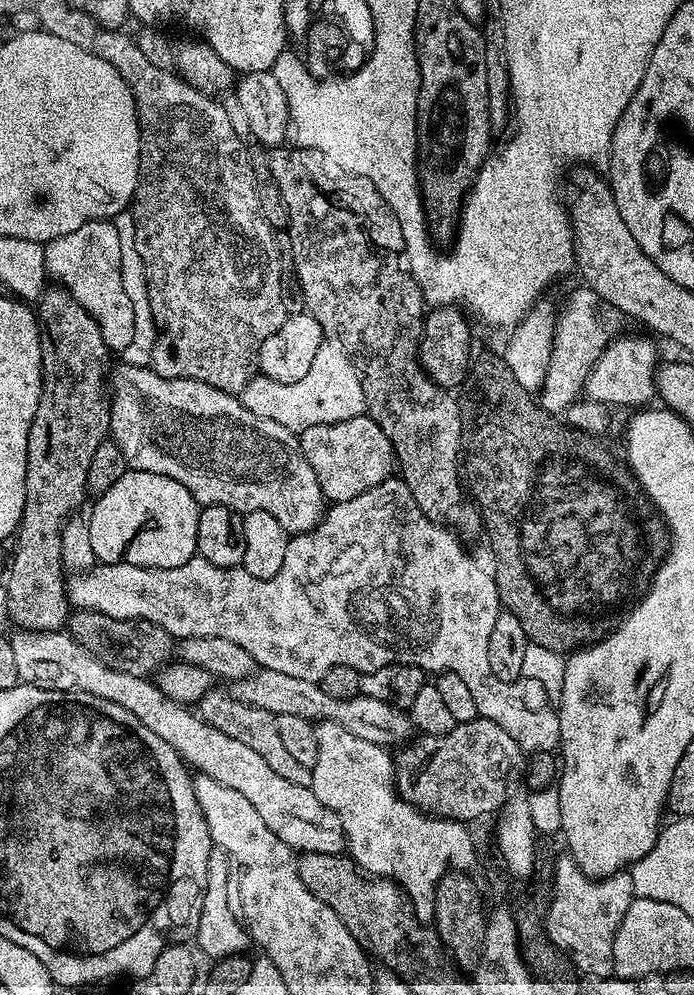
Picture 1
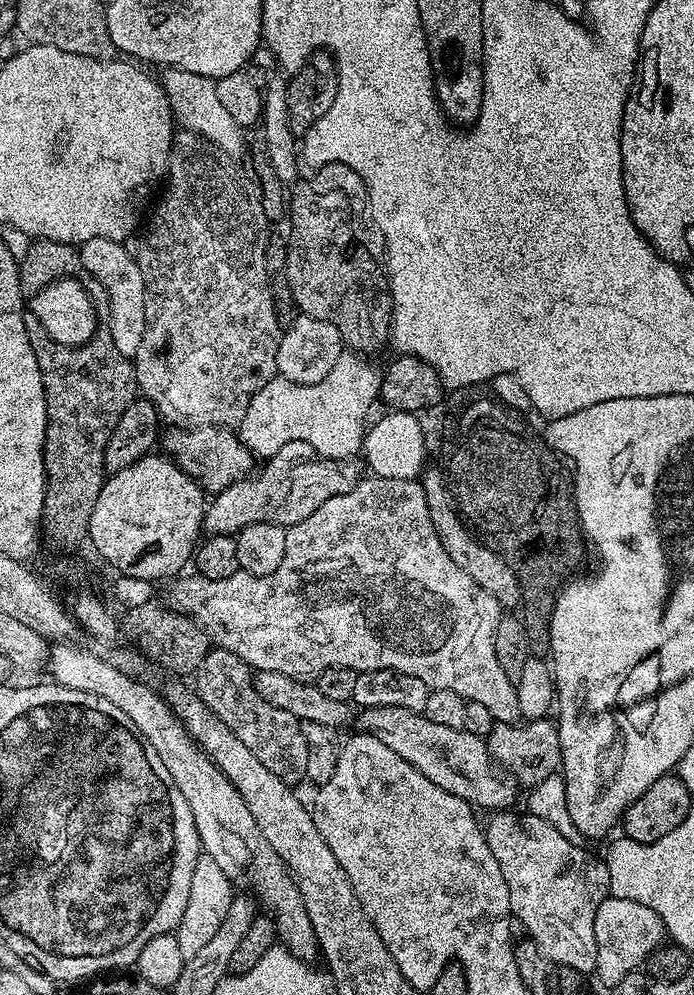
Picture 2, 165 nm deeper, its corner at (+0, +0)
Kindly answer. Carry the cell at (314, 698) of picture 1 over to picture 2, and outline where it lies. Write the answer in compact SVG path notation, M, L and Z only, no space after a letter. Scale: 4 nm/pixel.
M374 706L373 708L359 709L358 724L359 720L361 733L378 738L378 742L390 746L390 750L394 750L394 754L398 754L403 760L410 762L410 766L414 766L414 770L426 774L426 778L430 778L430 782L434 782L434 786L442 786L442 790L446 790L446 794L454 794L458 798L462 798L465 804L472 805L473 809L508 810L515 805L512 803L516 800L518 785L507 772L498 767L497 761L493 760L492 755L488 753L485 737L470 734L464 727L438 726L438 722L430 722L430 718L426 718L424 713L402 710L398 706Z

